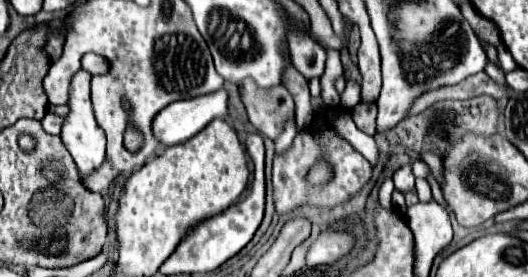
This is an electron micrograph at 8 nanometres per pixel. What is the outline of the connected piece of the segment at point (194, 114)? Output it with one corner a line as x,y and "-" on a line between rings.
225,88
197,96
191,100
179,100
157,114
153,120
153,134
163,146
181,144
193,138
199,130
203,130
211,120
225,118
229,114
229,94

